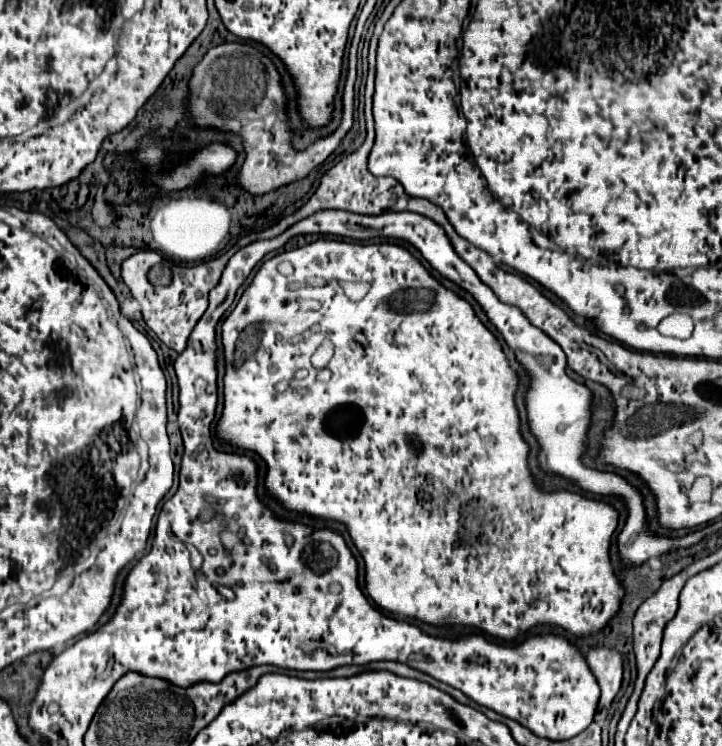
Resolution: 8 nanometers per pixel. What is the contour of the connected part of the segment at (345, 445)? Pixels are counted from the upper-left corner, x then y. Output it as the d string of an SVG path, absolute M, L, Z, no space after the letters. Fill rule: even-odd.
M320 238L302 248L294 248L290 252L276 254L266 260L252 284L244 290L236 308L222 322L222 346L224 346L224 410L216 424L216 438L234 450L246 450L258 454L266 462L264 486L270 496L288 512L304 514L312 520L338 520L346 526L352 544L360 552L366 564L366 592L368 596L384 610L400 616L408 616L420 622L426 622L436 628L462 628L470 626L482 630L488 636L500 638L504 642L516 640L520 634L536 628L536 626L554 626L562 628L574 638L592 636L608 626L608 622L618 614L622 606L622 598L626 594L624 584L614 572L610 558L612 536L618 526L618 510L596 498L588 498L580 492L572 490L546 490L538 486L528 469L530 446L520 432L520 414L516 408L516 392L520 378L512 368L508 356L502 350L500 340L480 322L470 302L460 298L456 292L446 288L440 280L436 280L418 258L414 258L404 246L380 242L380 244L352 244L342 240L326 240ZM286 262L292 266L292 274L286 276ZM342 282L368 282L370 290L360 302L352 302L346 298L342 290ZM314 302L318 310L300 310L302 304ZM364 332L368 336L368 346L362 346L354 334ZM330 338L334 342L334 356L330 362L332 378L330 382L317 380L317 369L310 369L310 375L299 381L294 387L312 388L312 394L302 398L294 392L293 385L285 380L294 380L294 372L298 368L312 368L310 356L316 352L320 342ZM462 506L468 506L472 520L460 522ZM484 518L492 518L494 524L484 528L478 544L474 548L458 546L456 540L460 530L472 524L478 532L478 524Z

